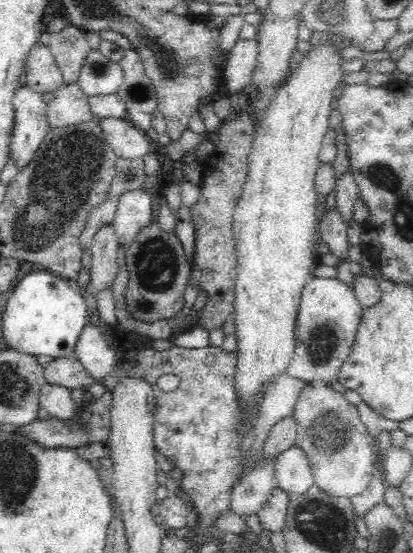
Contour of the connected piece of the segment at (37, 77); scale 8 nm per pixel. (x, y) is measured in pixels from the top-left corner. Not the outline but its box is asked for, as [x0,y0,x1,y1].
[25,44,65,93]

